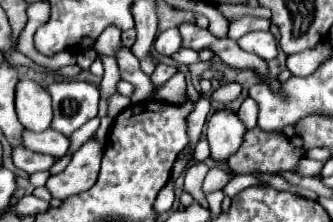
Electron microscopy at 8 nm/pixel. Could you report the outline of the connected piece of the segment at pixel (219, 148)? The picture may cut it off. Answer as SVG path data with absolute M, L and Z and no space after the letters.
M216 111L206 123L206 139L210 145L210 157L216 163L226 163L242 145L246 127L234 111Z

